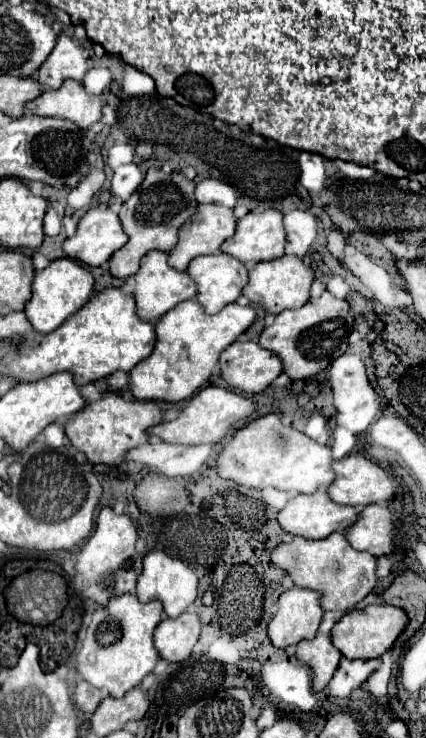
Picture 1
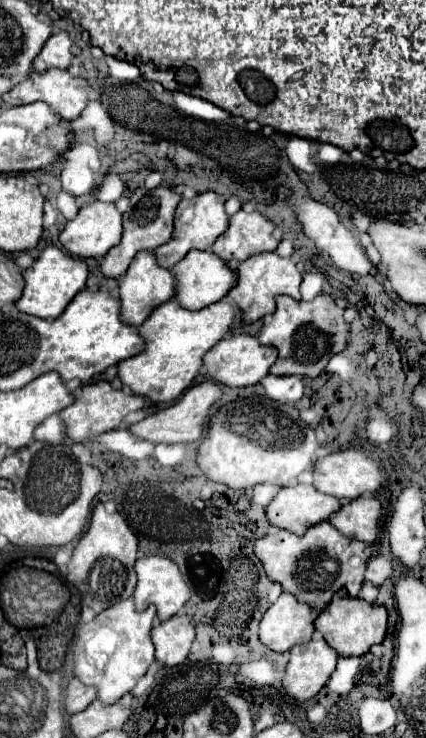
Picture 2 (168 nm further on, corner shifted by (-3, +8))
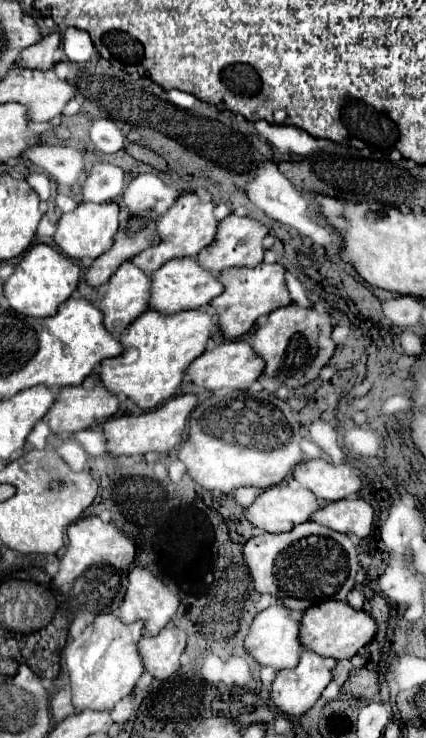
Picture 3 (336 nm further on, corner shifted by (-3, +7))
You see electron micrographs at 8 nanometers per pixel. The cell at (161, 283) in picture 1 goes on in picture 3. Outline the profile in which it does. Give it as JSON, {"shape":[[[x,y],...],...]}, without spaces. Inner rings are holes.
{"shape":[[[123,262],[107,282],[107,292],[99,302],[103,326],[107,332],[121,336],[127,326],[147,310],[149,278],[131,262]]]}

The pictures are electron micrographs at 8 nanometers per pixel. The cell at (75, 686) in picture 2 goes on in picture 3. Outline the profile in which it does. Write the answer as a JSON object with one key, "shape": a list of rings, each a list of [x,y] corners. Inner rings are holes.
{"shape":[[[69,688],[59,690],[57,694],[53,694],[53,698],[51,698],[51,716],[53,716],[55,722],[65,720],[73,712],[75,712],[75,708],[71,704],[71,690]]]}

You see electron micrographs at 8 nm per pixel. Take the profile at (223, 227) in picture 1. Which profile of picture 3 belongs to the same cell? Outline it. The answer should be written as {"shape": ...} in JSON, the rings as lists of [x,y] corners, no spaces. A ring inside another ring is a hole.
{"shape":[[[191,192],[189,194],[181,194],[177,198],[177,202],[163,216],[157,218],[157,234],[159,234],[161,242],[157,246],[151,246],[151,248],[143,250],[141,254],[133,256],[131,262],[139,264],[139,268],[145,274],[151,274],[157,268],[161,268],[167,260],[185,258],[185,256],[195,258],[205,246],[209,246],[213,242],[215,230],[217,230],[217,220],[213,216],[213,204],[211,202],[203,204],[199,200],[199,196],[191,194]]]}

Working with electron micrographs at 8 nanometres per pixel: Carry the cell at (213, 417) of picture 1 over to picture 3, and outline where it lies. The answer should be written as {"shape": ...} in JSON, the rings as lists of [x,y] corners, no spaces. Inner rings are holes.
{"shape":[[[191,394],[175,396],[165,404],[157,406],[151,412],[139,416],[115,416],[101,424],[101,430],[107,440],[107,454],[111,456],[133,456],[133,454],[147,454],[147,452],[169,452],[181,442],[187,416],[195,408],[197,398]]]}

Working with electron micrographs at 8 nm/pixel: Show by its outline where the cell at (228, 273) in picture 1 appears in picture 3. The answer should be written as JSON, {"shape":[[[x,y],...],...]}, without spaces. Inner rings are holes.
{"shape":[[[175,258],[163,264],[159,270],[151,274],[151,292],[149,292],[149,308],[159,310],[161,314],[175,314],[181,310],[193,310],[209,304],[215,296],[223,292],[217,274],[201,268],[193,258]]]}

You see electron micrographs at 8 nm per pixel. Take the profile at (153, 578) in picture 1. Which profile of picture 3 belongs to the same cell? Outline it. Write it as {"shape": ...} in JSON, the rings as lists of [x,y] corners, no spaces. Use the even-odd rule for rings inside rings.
{"shape":[[[137,566],[129,572],[129,584],[119,614],[123,624],[141,620],[145,632],[155,636],[175,616],[177,608],[179,596],[171,592],[161,578]]]}

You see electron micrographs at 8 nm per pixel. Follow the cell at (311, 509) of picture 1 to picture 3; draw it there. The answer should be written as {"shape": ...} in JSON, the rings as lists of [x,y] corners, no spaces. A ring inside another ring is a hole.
{"shape":[[[279,484],[263,490],[245,510],[245,516],[255,528],[279,534],[307,522],[311,512],[321,506],[323,504],[313,496],[313,492],[307,492],[307,488]]]}

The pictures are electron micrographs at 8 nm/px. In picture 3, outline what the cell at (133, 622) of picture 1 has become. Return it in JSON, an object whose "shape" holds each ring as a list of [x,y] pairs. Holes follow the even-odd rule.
{"shape":[[[113,614],[95,618],[85,632],[71,640],[65,648],[65,662],[69,668],[69,684],[73,692],[75,712],[81,710],[111,710],[121,698],[131,694],[137,678],[143,674],[137,642],[143,636],[143,624],[123,624]]]}

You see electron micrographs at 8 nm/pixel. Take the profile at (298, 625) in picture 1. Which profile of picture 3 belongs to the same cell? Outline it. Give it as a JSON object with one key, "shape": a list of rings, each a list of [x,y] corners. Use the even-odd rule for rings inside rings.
{"shape":[[[271,606],[259,612],[251,622],[249,634],[245,636],[245,650],[259,662],[259,666],[271,666],[273,670],[295,668],[303,652],[303,646],[299,644],[299,620],[289,618],[287,610],[281,606]]]}

